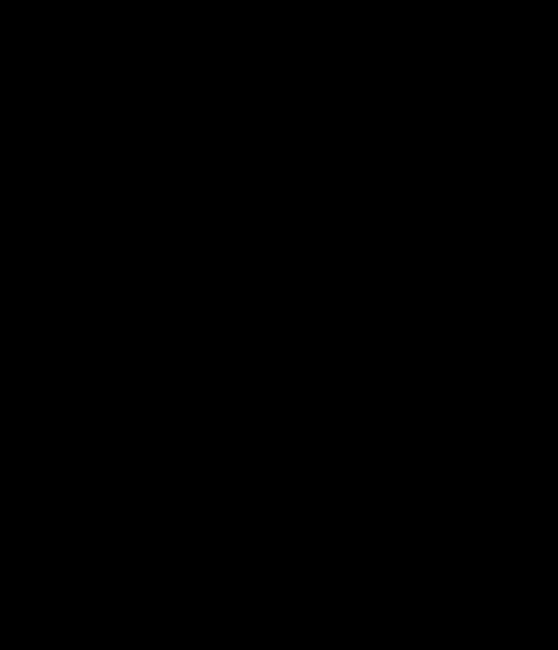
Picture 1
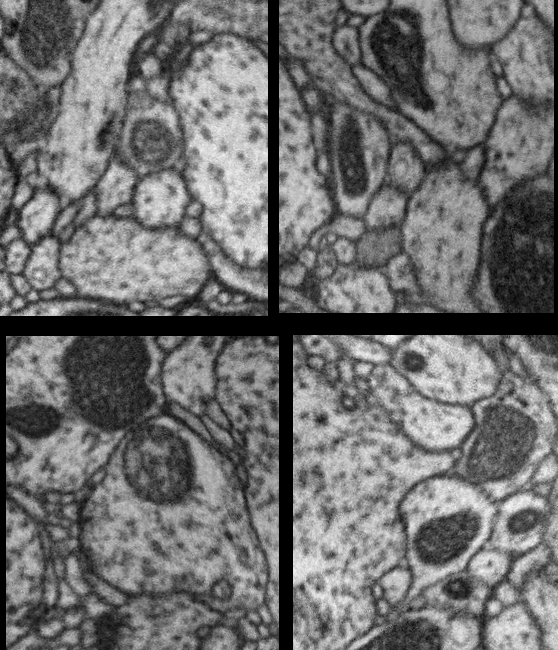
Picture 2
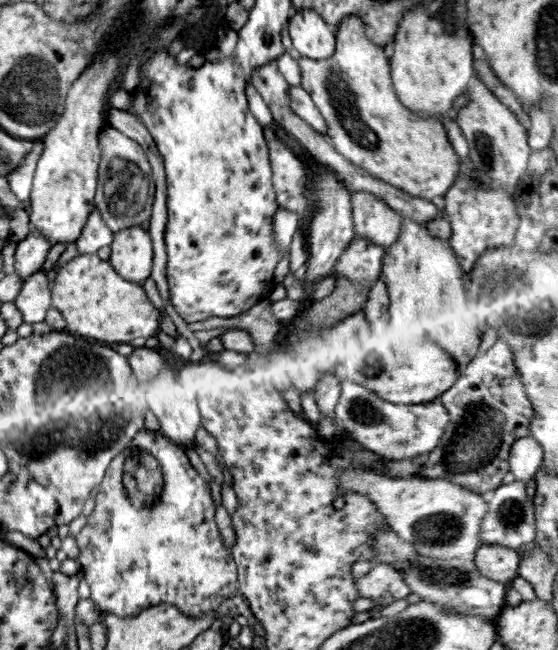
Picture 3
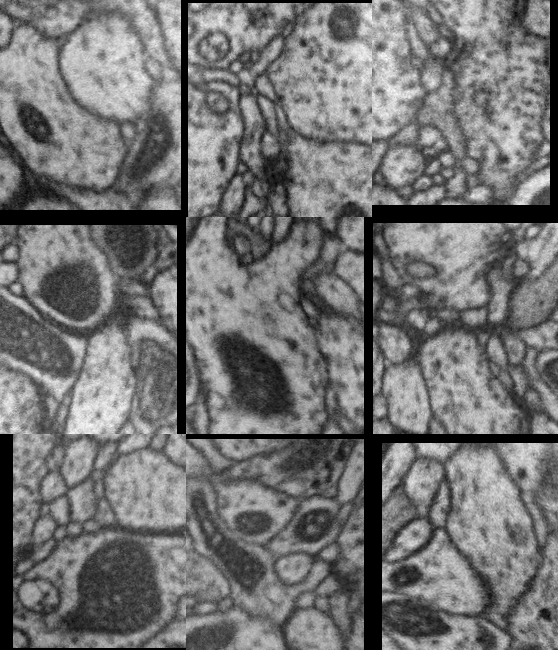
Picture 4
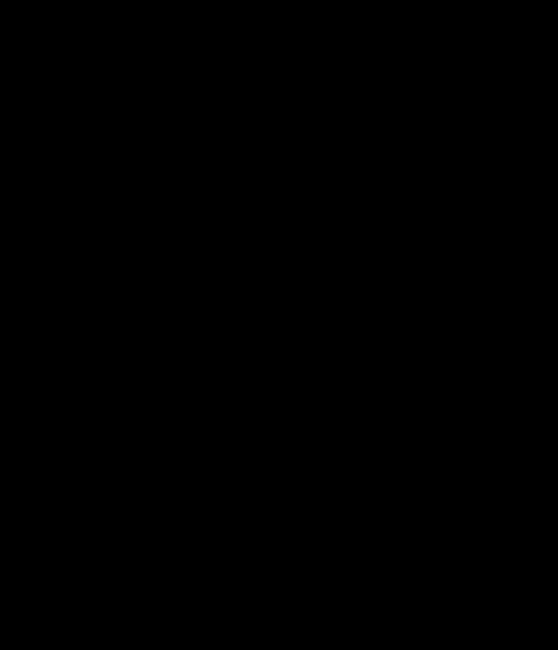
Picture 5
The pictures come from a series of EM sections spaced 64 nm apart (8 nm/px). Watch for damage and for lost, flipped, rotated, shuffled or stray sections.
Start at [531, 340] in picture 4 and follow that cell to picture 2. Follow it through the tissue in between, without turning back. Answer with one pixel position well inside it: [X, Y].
[444, 365]

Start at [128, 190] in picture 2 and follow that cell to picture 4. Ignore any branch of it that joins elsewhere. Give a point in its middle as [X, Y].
[139, 438]

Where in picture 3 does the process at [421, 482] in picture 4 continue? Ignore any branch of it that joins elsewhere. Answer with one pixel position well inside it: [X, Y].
[361, 263]

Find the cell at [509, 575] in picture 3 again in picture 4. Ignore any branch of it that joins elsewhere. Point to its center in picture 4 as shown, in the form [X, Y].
[291, 569]

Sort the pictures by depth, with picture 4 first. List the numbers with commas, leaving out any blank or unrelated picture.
4, 3, 2

